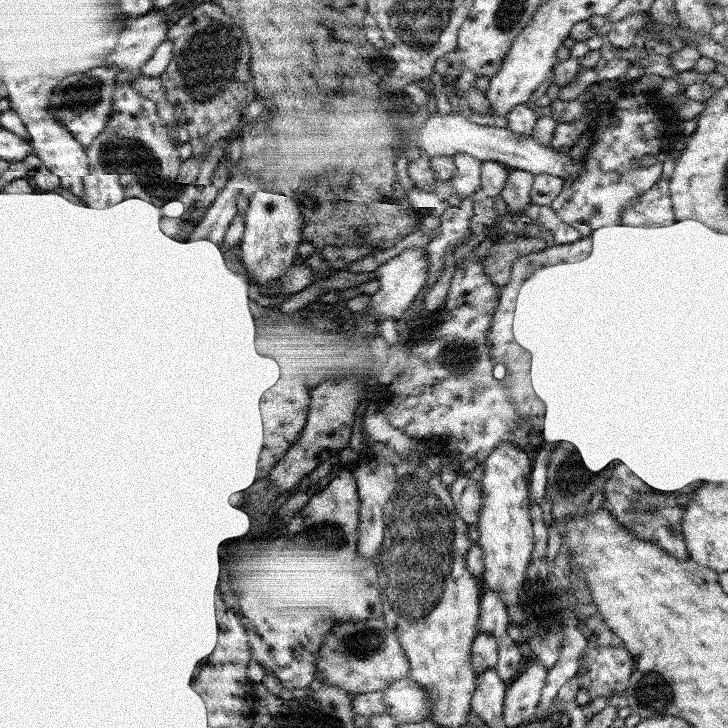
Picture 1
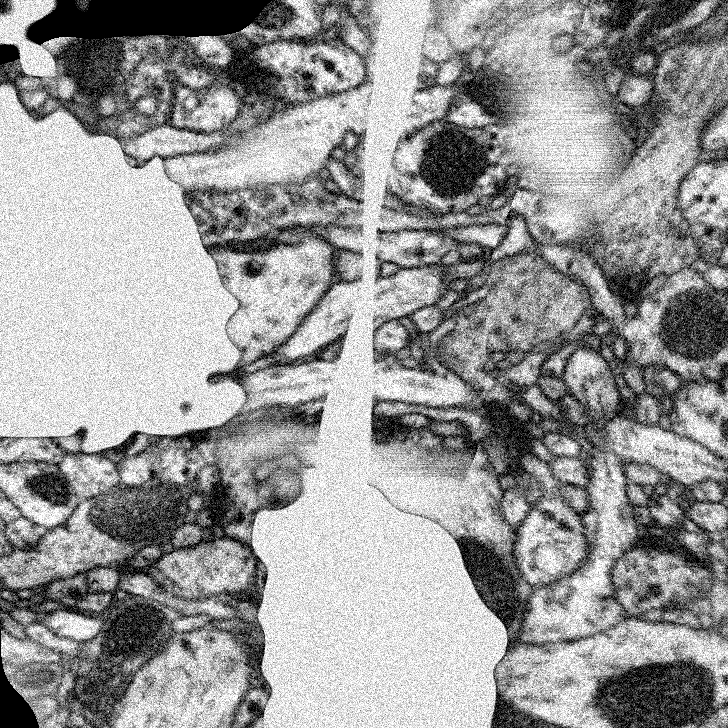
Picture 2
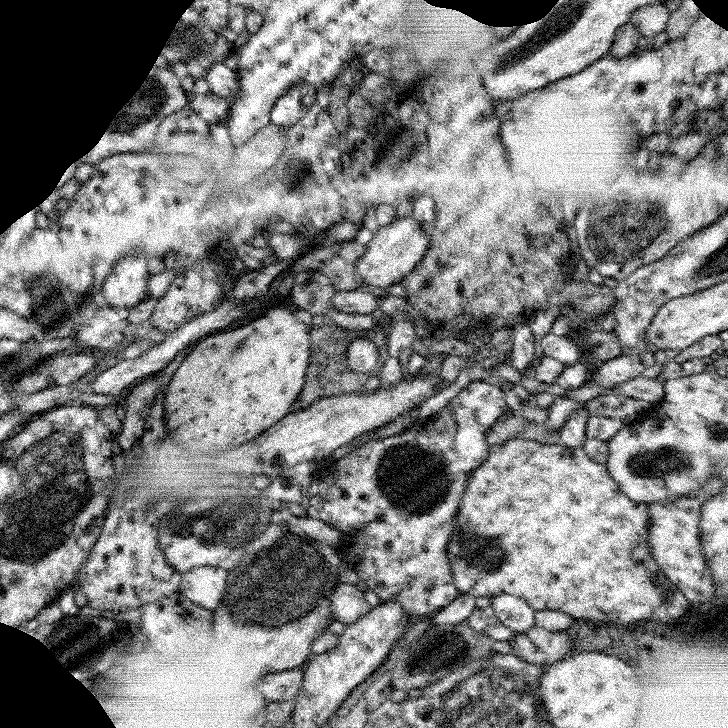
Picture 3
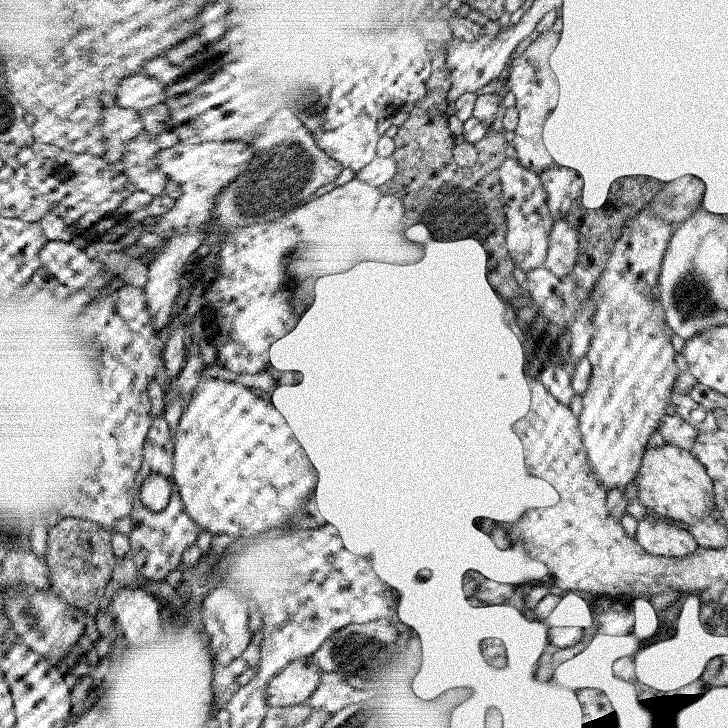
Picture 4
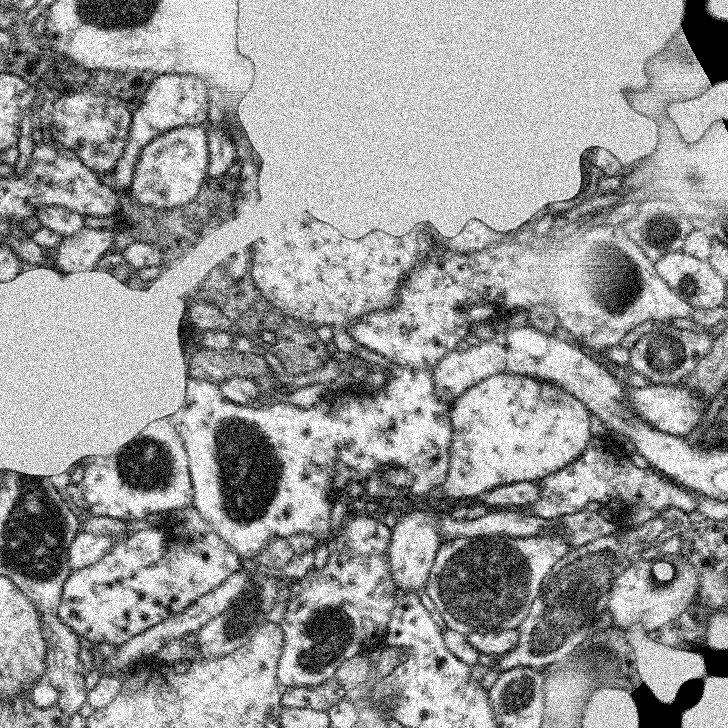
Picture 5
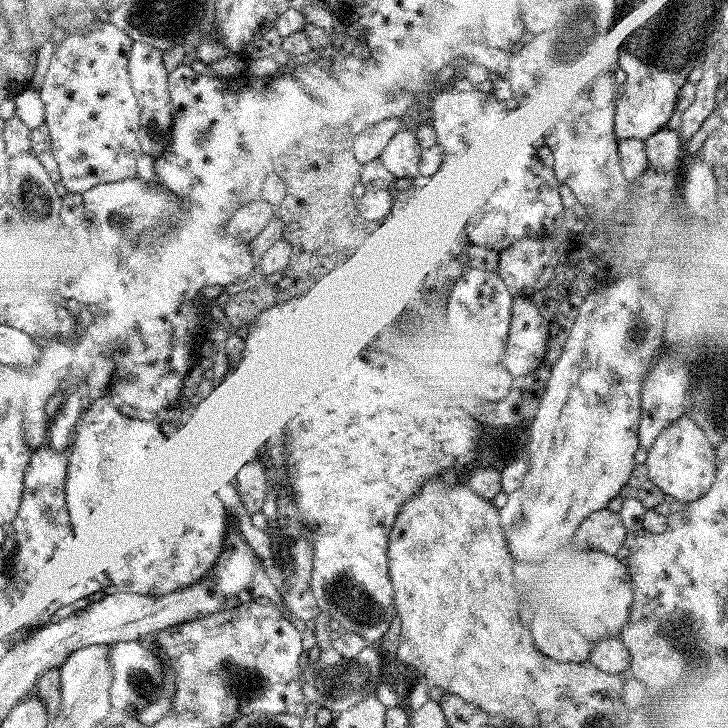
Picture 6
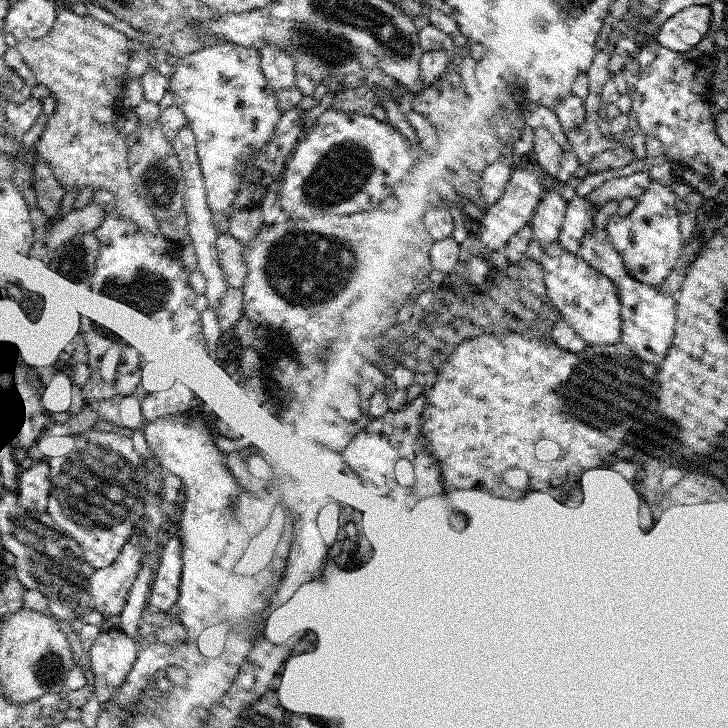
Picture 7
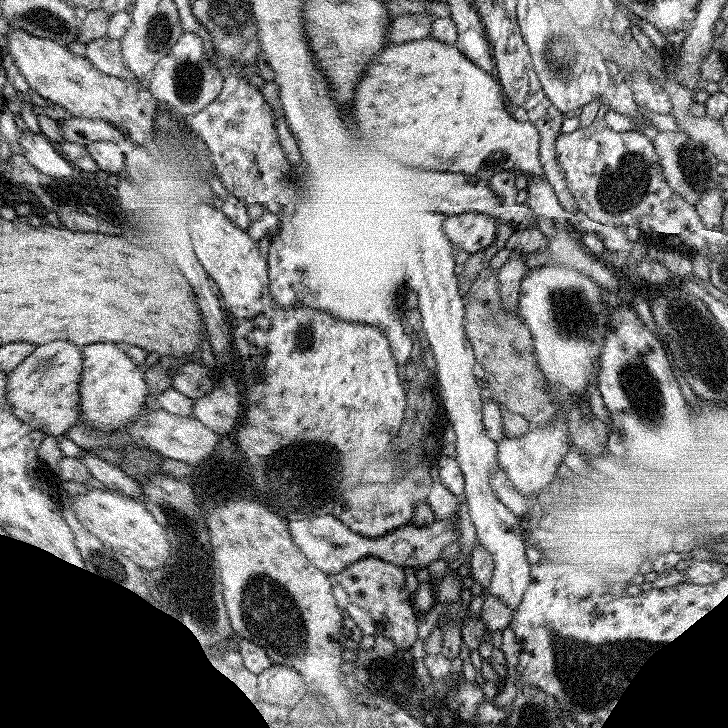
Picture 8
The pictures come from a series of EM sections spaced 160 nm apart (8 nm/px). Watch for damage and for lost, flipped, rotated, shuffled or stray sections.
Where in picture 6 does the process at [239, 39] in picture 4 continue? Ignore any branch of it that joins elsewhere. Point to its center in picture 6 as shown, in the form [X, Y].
[94, 118]

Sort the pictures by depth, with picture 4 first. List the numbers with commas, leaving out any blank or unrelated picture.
4, 6, 5, 7, 8, 2, 1, 3

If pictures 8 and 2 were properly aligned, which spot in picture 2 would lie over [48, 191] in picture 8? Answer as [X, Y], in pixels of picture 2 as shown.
[105, 654]

